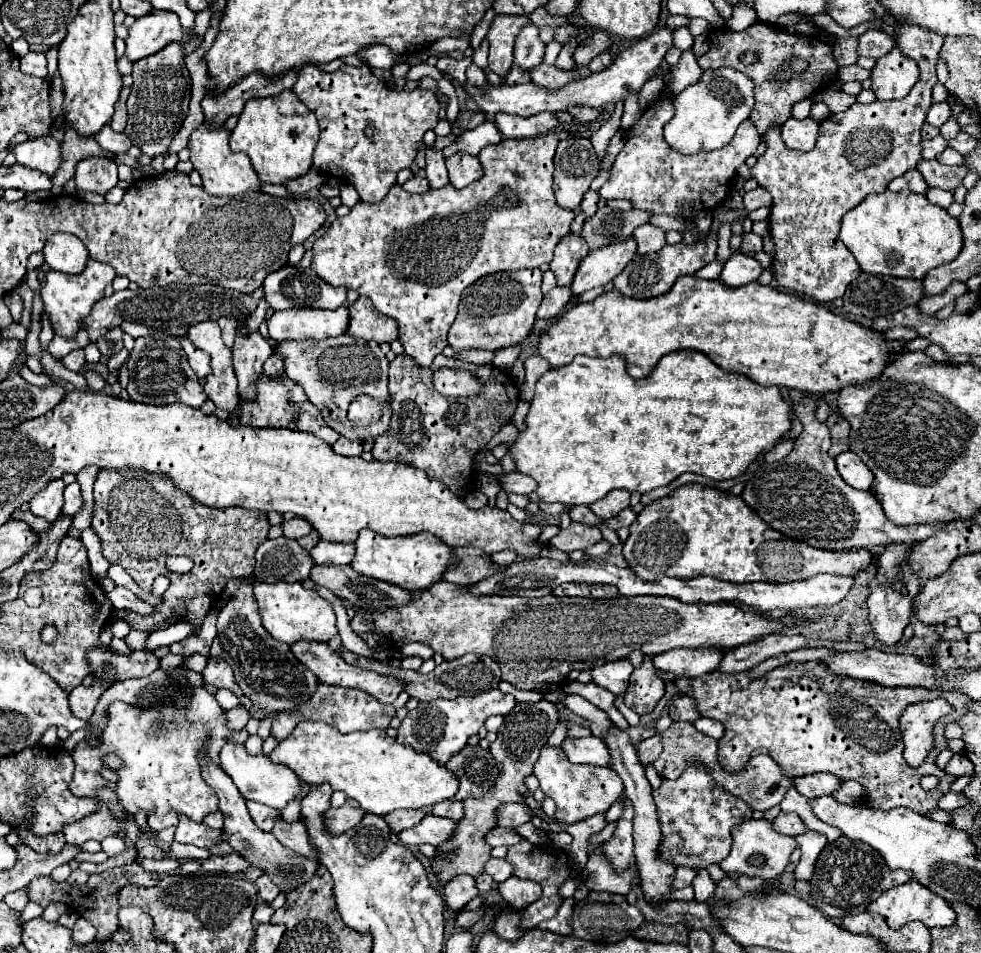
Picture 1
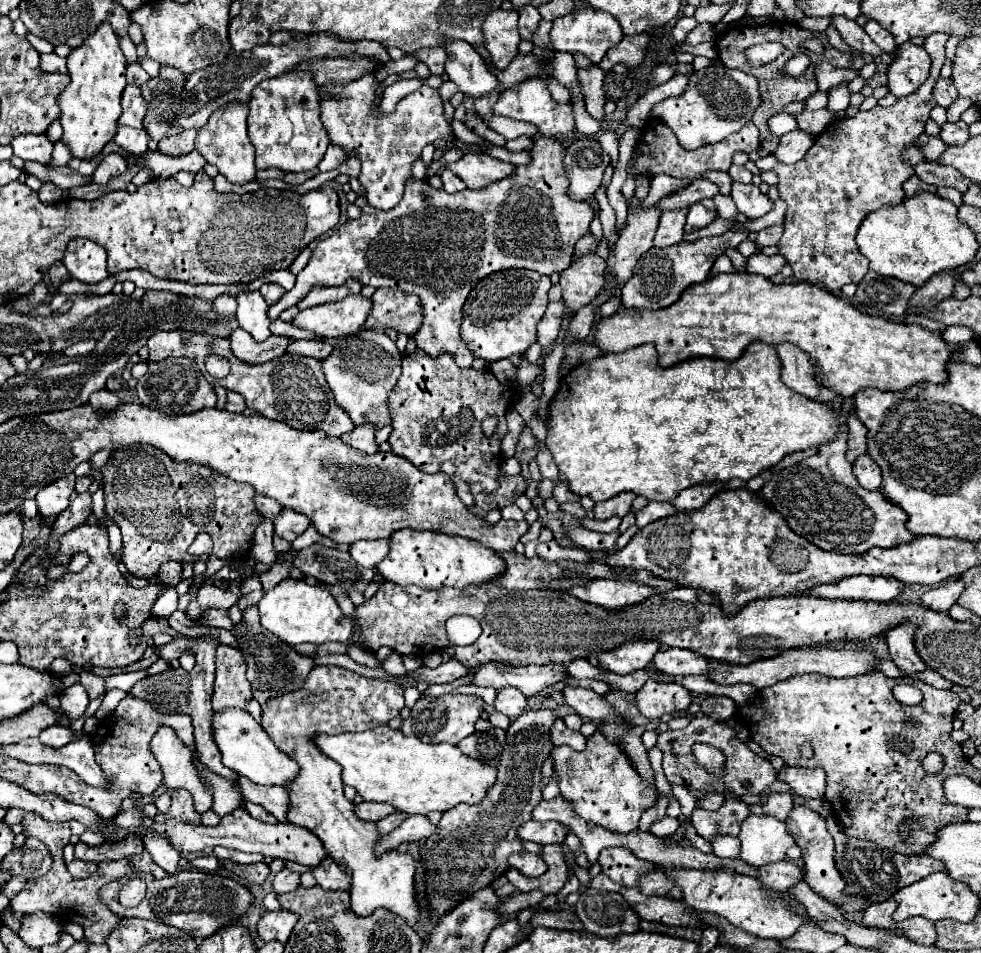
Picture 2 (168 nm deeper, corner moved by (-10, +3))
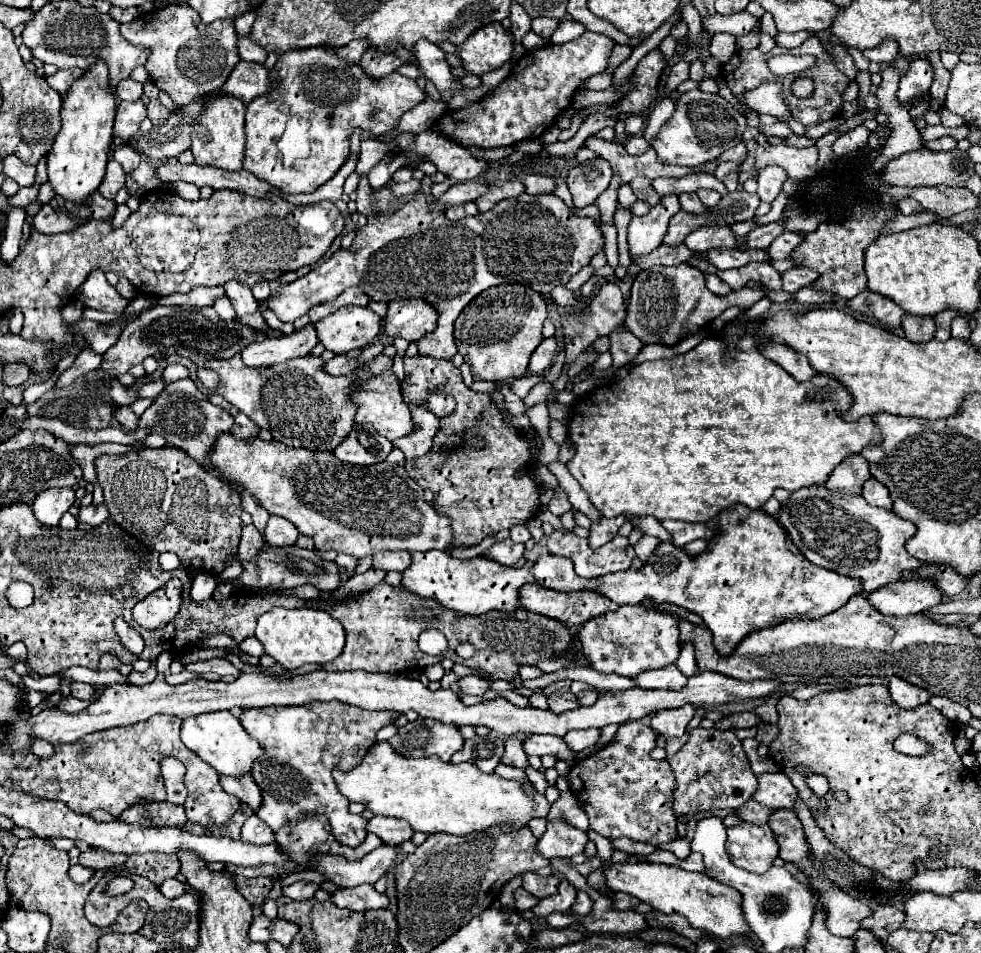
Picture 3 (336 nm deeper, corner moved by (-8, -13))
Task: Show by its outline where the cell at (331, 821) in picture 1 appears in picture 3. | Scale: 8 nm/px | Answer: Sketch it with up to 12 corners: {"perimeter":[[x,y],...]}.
{"perimeter":[[374,816],[366,830],[394,846],[410,840],[414,830],[404,820]]}

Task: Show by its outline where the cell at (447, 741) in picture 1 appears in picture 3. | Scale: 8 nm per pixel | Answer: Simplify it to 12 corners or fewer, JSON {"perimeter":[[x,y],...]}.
{"perimeter":[[420,716],[388,742],[402,756],[462,750],[460,728]]}

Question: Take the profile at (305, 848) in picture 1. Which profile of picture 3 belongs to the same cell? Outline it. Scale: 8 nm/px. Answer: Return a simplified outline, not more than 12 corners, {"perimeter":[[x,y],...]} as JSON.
{"perimeter":[[220,776],[228,794],[250,806],[262,806],[262,790],[250,776]]}

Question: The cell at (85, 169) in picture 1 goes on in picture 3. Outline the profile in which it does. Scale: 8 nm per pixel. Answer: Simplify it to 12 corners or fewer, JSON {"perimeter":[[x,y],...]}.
{"perimeter":[[108,162],[106,176],[98,186],[104,198],[114,200],[124,186],[122,166]]}

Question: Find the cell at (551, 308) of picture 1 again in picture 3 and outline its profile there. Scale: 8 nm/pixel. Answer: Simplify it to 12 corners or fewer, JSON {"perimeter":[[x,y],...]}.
{"perimeter":[[544,338],[534,350],[528,370],[544,374],[550,368],[558,344]]}

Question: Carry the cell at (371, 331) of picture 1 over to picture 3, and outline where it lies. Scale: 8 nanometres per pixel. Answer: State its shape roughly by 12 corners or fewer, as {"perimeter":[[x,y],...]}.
{"perimeter":[[424,300],[390,302],[384,334],[416,342],[436,328]]}

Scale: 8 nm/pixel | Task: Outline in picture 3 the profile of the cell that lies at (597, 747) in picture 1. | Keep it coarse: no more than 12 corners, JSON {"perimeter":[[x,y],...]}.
{"perimeter":[[530,736],[526,754],[552,754],[562,762],[574,762],[574,752],[564,738]]}

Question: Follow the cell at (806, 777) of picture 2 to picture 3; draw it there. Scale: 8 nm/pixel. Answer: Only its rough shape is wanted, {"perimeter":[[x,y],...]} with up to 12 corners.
{"perimeter":[[784,772],[758,776],[754,800],[794,808],[798,790]]}

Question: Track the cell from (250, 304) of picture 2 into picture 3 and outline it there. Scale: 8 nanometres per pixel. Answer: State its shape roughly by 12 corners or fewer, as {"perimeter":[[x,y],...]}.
{"perimeter":[[230,280],[226,296],[236,316],[258,312],[250,288]]}

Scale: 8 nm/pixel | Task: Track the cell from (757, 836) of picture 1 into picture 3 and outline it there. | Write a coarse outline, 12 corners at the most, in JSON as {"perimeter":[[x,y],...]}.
{"perimeter":[[768,824],[728,828],[726,850],[736,866],[766,874],[778,858]]}

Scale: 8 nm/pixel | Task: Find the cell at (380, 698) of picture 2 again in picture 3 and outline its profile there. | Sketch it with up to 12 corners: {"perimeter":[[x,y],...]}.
{"perimeter":[[338,700],[248,708],[252,778],[274,832],[308,814],[360,846],[332,768],[354,768],[400,712]]}

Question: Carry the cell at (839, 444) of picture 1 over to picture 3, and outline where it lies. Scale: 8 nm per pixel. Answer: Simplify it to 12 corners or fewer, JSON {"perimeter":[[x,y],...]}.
{"perimeter":[[848,456],[828,476],[830,490],[860,494],[868,460]]}

